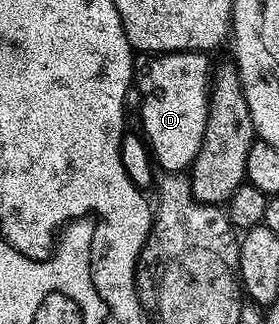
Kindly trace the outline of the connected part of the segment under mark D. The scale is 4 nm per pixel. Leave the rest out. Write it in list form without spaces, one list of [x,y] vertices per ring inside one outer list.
[[[162,53],[151,58],[152,61],[144,69],[144,74],[139,74],[138,89],[140,85],[140,121],[144,124],[144,133],[148,136],[148,141],[152,144],[152,157],[161,165],[164,173],[183,174],[185,171],[191,170],[194,159],[198,155],[198,151],[202,147],[202,139],[206,135],[206,125],[208,119],[208,101],[210,98],[210,69],[208,73],[209,58],[203,53]]]

